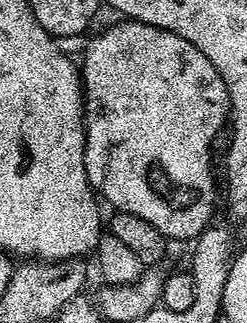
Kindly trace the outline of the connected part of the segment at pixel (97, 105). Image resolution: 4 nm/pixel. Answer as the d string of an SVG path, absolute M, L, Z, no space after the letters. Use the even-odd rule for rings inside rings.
M123 18L118 21L120 24L111 24L104 32L99 32L87 44L83 52L83 64L81 60L81 79L83 82L83 129L85 130L85 174L89 178L92 189L104 201L112 204L115 212L128 212L137 214L137 218L145 218L149 226L157 226L161 234L167 237L168 241L187 240L194 241L196 236L203 233L204 228L212 223L211 210L215 206L215 172L211 169L211 156L213 157L213 145L217 133L224 131L229 120L231 110L231 99L227 93L225 82L221 74L193 46L193 42L185 42L177 34L173 34L164 28L142 24L130 18ZM159 168L159 172L167 180L151 180L151 171Z

